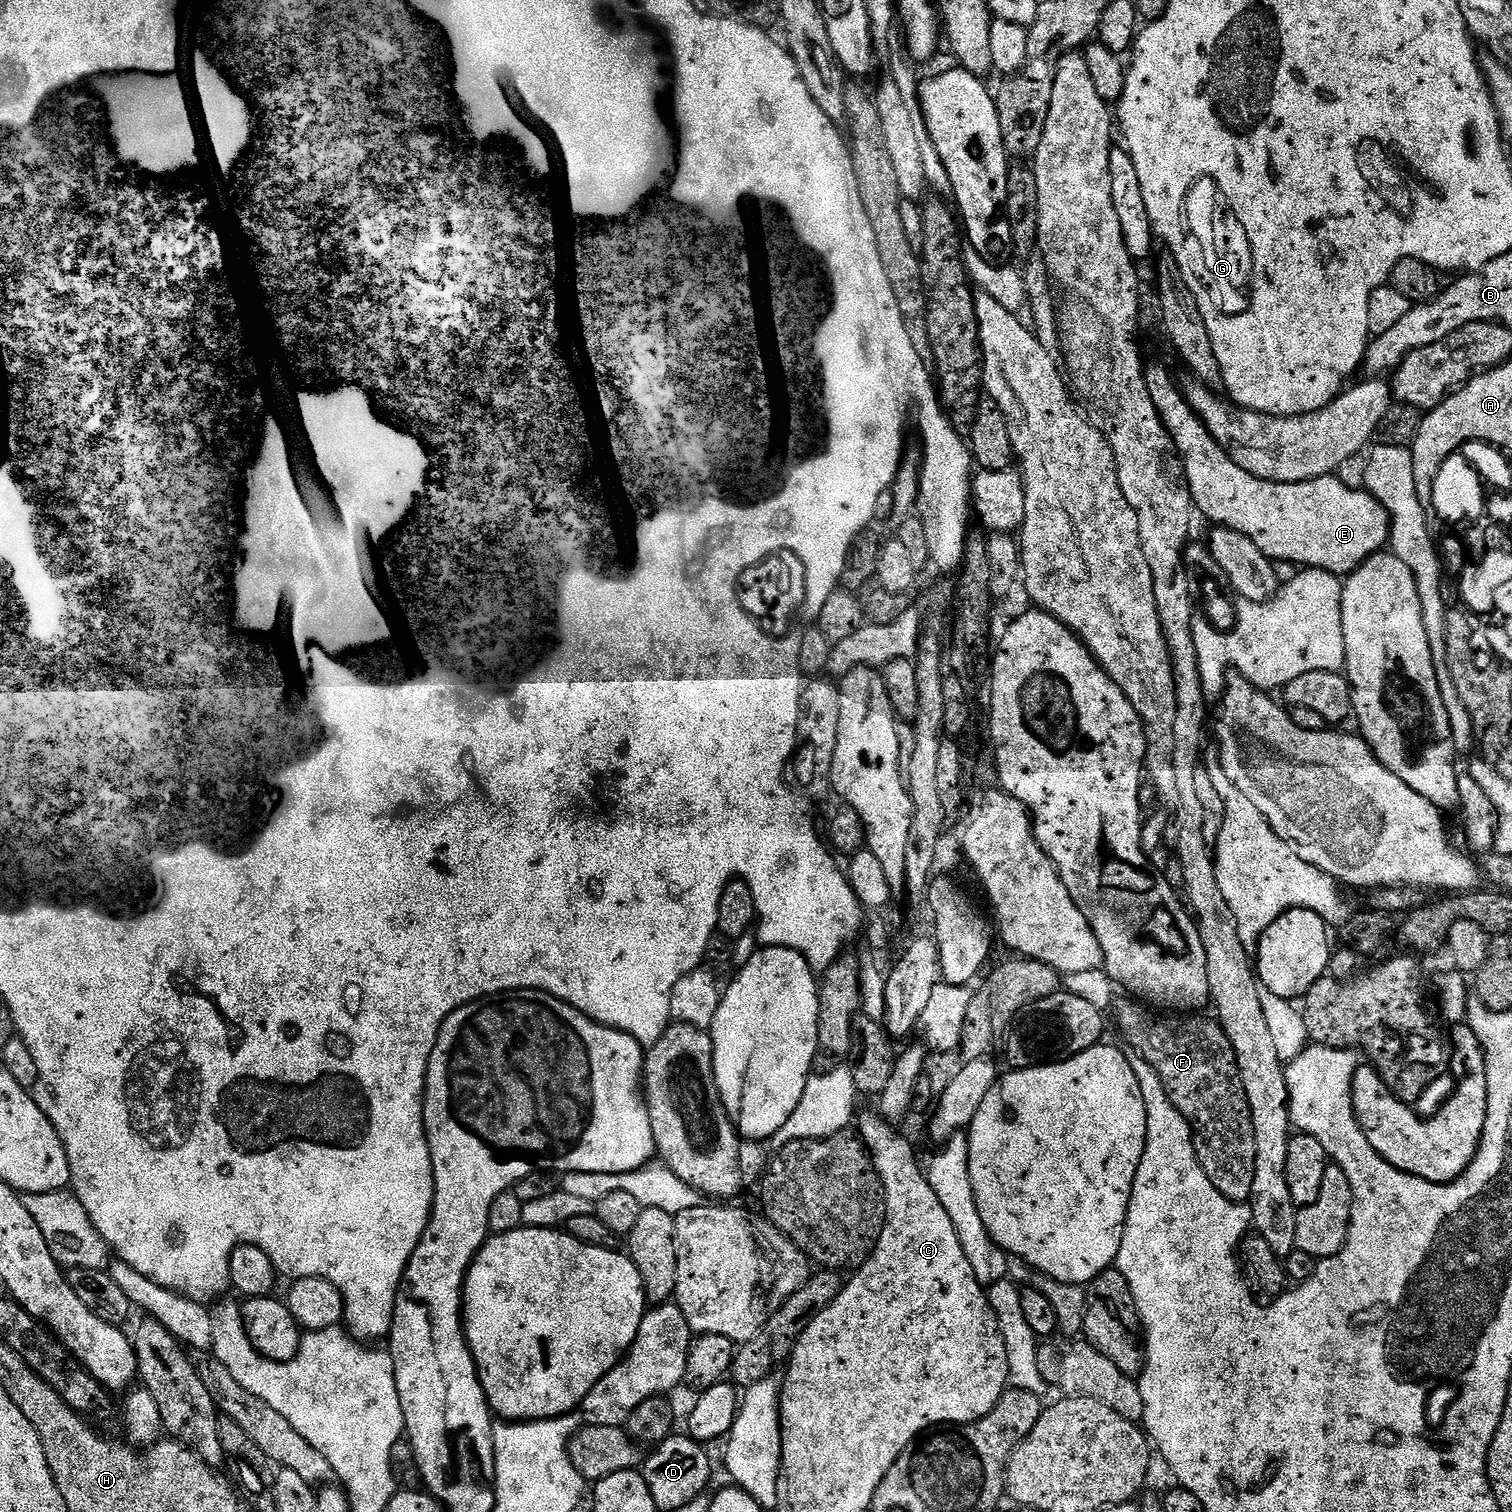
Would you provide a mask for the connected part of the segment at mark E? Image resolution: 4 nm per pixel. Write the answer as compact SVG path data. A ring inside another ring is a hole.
M1149 363L1146 368L1150 398L1154 398L1154 406L1160 412L1160 417L1167 430L1171 443L1180 451L1184 459L1184 476L1186 487L1192 494L1192 503L1213 525L1229 528L1238 534L1246 534L1273 562L1284 564L1300 564L1301 569L1317 568L1341 578L1347 578L1358 571L1362 565L1378 552L1385 551L1391 534L1391 518L1384 504L1363 487L1351 488L1343 484L1339 475L1314 478L1310 482L1297 484L1279 484L1266 482L1262 478L1254 478L1254 474L1246 474L1238 462L1234 462L1214 442L1210 430L1200 421L1195 410L1188 404L1181 385L1176 385L1174 377L1168 373L1164 364Z

